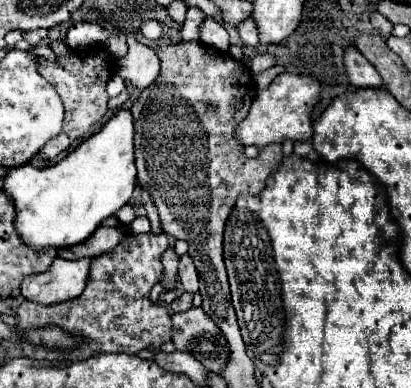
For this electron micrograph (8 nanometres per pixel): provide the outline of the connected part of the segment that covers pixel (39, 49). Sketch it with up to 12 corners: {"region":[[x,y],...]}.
{"region":[[49,40],[29,48],[29,54],[55,60],[57,56],[49,48]]}

